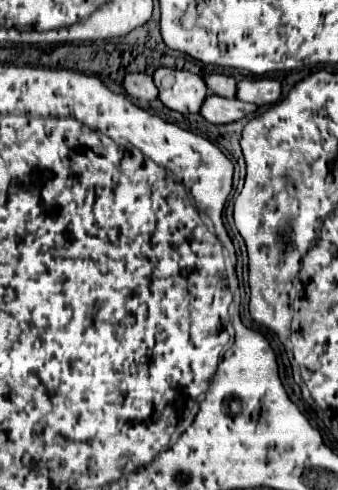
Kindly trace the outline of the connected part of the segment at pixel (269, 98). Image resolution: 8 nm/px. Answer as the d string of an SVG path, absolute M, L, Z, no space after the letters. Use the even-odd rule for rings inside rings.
M241 79L237 81L237 99L253 103L257 107L261 105L273 105L281 97L281 85L273 79Z

